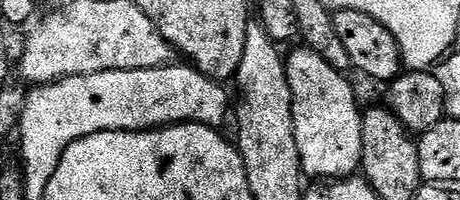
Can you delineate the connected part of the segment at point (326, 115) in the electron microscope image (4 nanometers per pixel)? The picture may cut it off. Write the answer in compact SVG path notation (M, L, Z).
M299 46L299 51L285 56L286 76L292 89L292 117L294 118L294 136L296 149L300 153L303 176L314 178L314 181L337 181L350 177L359 170L362 162L362 111L354 100L354 87L346 80L343 72L332 69L320 53L309 47Z

